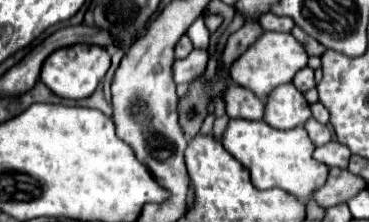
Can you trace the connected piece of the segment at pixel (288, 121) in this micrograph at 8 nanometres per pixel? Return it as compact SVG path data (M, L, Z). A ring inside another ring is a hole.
M293 83L281 85L269 93L265 103L265 123L277 129L293 129L305 125L311 117L309 103Z

